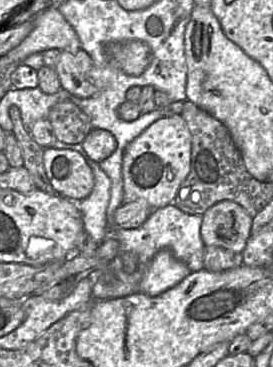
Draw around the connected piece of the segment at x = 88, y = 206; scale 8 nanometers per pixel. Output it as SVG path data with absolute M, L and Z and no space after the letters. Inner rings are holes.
M56 140L49 148L75 150L91 167L95 179L94 188L88 197L74 202L82 214L84 230L93 242L101 244L108 237L107 208L111 196L110 178L98 163L89 158L82 144L67 144Z

